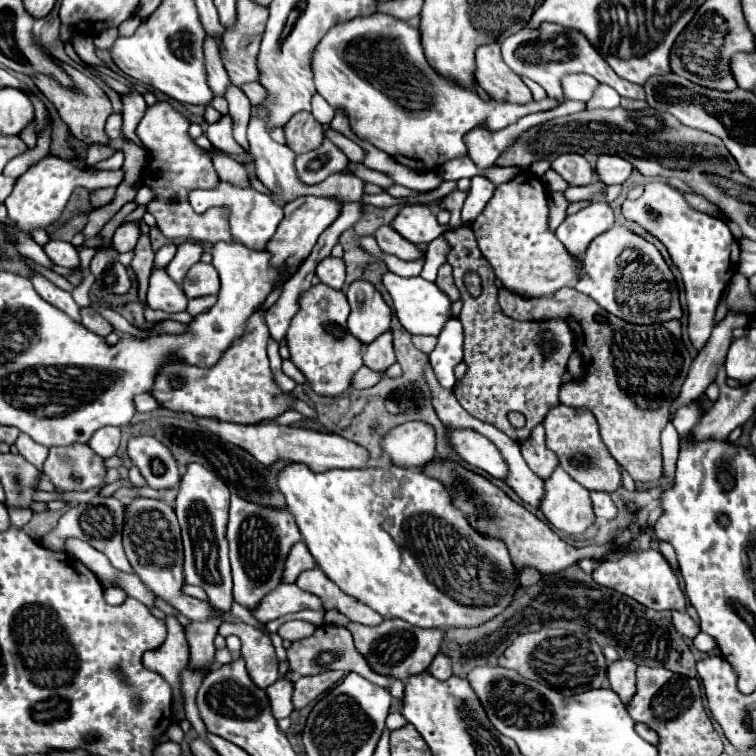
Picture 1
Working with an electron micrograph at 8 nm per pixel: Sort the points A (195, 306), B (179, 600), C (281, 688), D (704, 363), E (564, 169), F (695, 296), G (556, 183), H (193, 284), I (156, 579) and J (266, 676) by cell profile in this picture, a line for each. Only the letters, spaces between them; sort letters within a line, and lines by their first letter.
A
B I
C
D
E
F
G
H
J

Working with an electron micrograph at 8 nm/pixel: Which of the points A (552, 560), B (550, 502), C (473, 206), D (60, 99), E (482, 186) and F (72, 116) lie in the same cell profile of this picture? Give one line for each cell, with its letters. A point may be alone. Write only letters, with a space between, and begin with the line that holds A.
A
B
C E
D F

